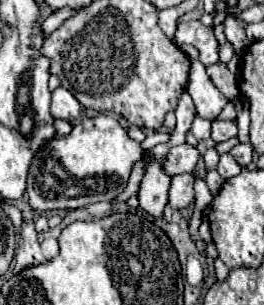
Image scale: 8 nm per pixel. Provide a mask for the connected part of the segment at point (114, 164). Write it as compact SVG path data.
M109 114L75 122L69 136L55 136L33 158L27 178L29 206L35 212L73 210L91 202L111 202L127 186L131 166L141 158L139 142L127 136L117 118Z

